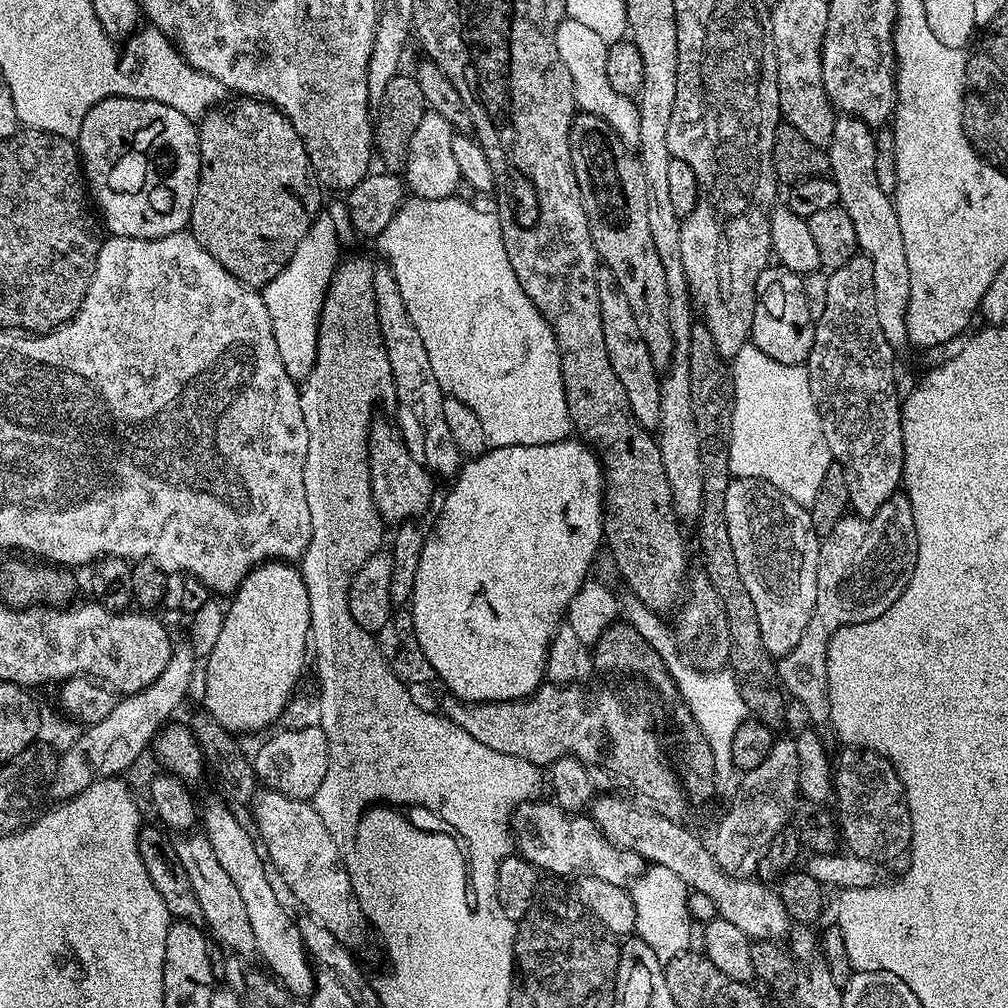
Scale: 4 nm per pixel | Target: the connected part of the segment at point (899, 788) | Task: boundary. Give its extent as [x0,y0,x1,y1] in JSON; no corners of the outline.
[834,746,912,862]

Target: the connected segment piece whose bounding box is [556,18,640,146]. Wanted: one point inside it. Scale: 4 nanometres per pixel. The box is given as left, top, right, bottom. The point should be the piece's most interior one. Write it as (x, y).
(583, 53)

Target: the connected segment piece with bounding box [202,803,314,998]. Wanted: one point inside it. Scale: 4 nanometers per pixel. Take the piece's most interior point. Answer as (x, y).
(279, 941)

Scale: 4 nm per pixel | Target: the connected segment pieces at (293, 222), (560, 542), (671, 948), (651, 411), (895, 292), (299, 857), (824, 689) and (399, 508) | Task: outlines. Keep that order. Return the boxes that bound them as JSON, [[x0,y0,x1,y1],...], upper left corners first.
[[190,98,321,286],[410,438,604,704],[630,864,693,960],[596,267,662,429],[826,115,910,350],[250,790,364,950],[776,494,917,725],[368,420,433,526]]

